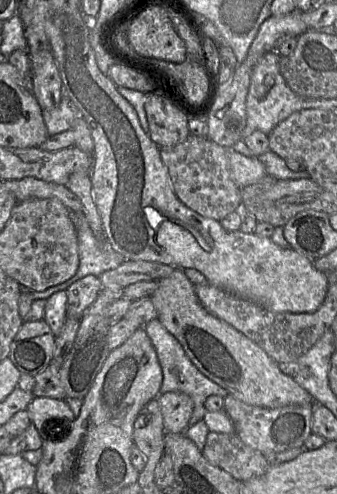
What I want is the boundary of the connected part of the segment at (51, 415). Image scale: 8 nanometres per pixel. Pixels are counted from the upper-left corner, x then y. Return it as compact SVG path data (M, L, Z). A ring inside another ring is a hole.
M34 397L26 411L43 440L53 438L54 429L59 427L58 423L71 423L76 418L65 400L49 397ZM50 425L52 425L52 431Z

